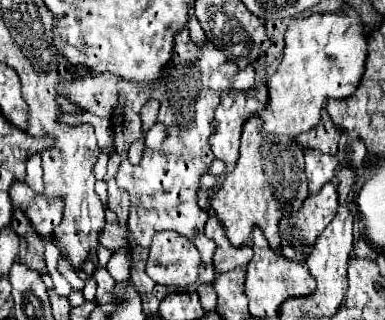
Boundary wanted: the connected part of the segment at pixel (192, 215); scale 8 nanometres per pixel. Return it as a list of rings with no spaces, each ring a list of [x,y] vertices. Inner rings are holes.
[[[182,28],[176,36],[174,36],[174,50],[172,50],[172,62],[168,62],[164,66],[162,78],[156,86],[142,86],[142,84],[134,84],[128,80],[120,80],[118,84],[118,106],[112,114],[112,126],[114,126],[114,148],[120,154],[122,162],[116,174],[116,182],[120,188],[128,190],[130,194],[130,218],[128,218],[128,248],[132,254],[132,270],[130,270],[130,280],[134,282],[134,288],[140,296],[146,294],[146,260],[148,260],[148,250],[150,250],[150,242],[154,238],[154,234],[162,232],[162,230],[176,230],[180,234],[184,234],[188,240],[192,240],[192,244],[196,244],[196,248],[200,250],[202,256],[202,268],[200,268],[200,276],[196,280],[196,284],[202,282],[214,282],[214,264],[212,264],[212,254],[214,254],[214,242],[210,238],[206,238],[204,234],[204,224],[208,220],[208,212],[202,210],[196,204],[196,192],[200,188],[200,176],[208,172],[210,162],[214,158],[212,150],[208,150],[208,136],[214,130],[214,110],[218,106],[220,94],[226,90],[250,90],[254,86],[254,68],[246,66],[244,70],[240,70],[238,66],[234,66],[234,62],[228,62],[226,56],[218,50],[218,46],[214,46],[212,42],[204,42],[204,46],[198,46],[190,32],[186,28]],[[156,98],[160,100],[160,112],[158,112],[158,120],[152,126],[152,130],[148,130],[146,134],[142,134],[142,122],[140,122],[140,110],[146,104],[146,100]],[[142,138],[146,140],[146,148],[144,148],[144,156],[142,162],[138,166],[132,166],[128,162],[128,148],[134,140]]]

